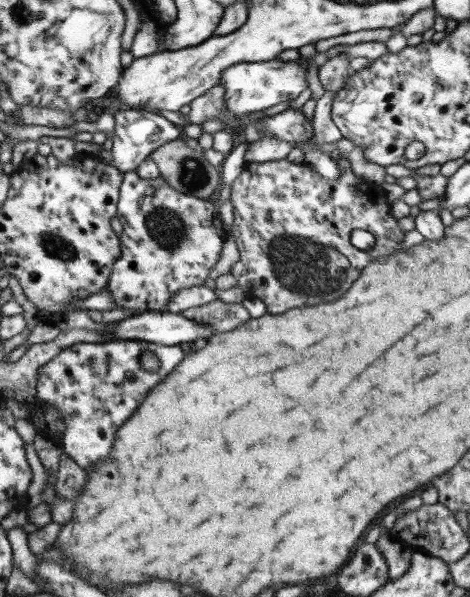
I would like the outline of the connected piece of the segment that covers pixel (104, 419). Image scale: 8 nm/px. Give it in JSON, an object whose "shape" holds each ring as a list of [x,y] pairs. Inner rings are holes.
{"shape":[[[140,340],[102,344],[80,342],[63,349],[38,368],[33,393],[36,400],[49,404],[64,421],[66,426],[60,442],[63,452],[82,469],[92,471],[92,465],[102,463],[112,452],[118,427],[135,415],[149,392],[173,373],[184,356],[180,345],[163,346]],[[144,350],[150,350],[160,358],[158,371],[144,370],[140,361]]]}

